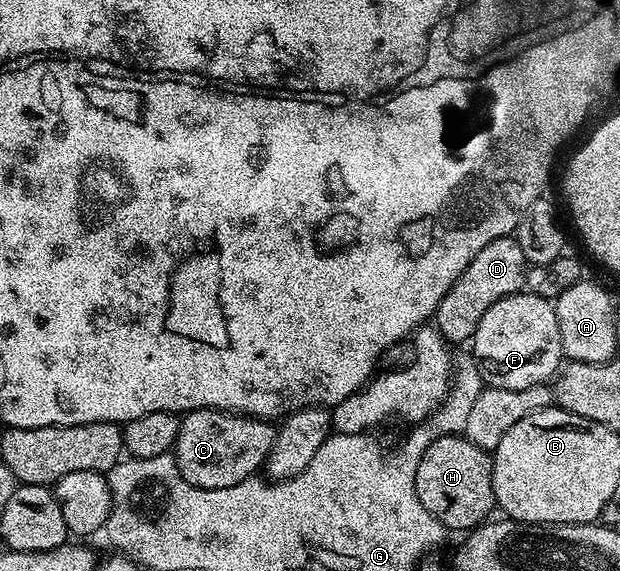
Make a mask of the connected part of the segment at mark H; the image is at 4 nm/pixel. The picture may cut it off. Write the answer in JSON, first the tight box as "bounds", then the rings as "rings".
{"bounds":[417,434,496,532],"rings":[[[450,434],[441,436],[425,448],[421,464],[417,464],[417,500],[448,531],[470,532],[483,525],[496,509],[493,492],[492,455],[477,448],[466,436]]]}

